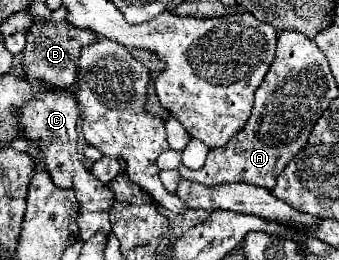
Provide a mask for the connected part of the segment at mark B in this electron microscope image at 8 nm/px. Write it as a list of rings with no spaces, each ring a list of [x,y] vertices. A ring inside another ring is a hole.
[[[39,19],[27,31],[27,45],[21,53],[23,75],[27,79],[37,79],[51,87],[73,87],[77,83],[77,59],[81,57],[83,47],[97,43],[97,39],[97,33],[81,31],[81,27],[65,23],[65,19],[59,23]]]

